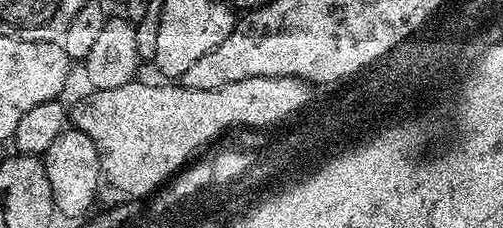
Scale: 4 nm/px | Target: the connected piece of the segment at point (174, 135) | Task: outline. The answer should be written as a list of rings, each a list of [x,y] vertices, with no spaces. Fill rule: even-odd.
[[[249,78],[218,90],[193,90],[181,84],[162,85],[166,86],[149,86],[146,82],[135,80],[120,88],[94,90],[74,110],[73,125],[83,130],[96,146],[105,181],[110,181],[116,189],[134,198],[145,199],[153,195],[199,151],[221,139],[227,132],[235,128],[270,128],[285,123],[290,118],[289,114],[302,110],[312,98],[311,87],[300,78]]]

